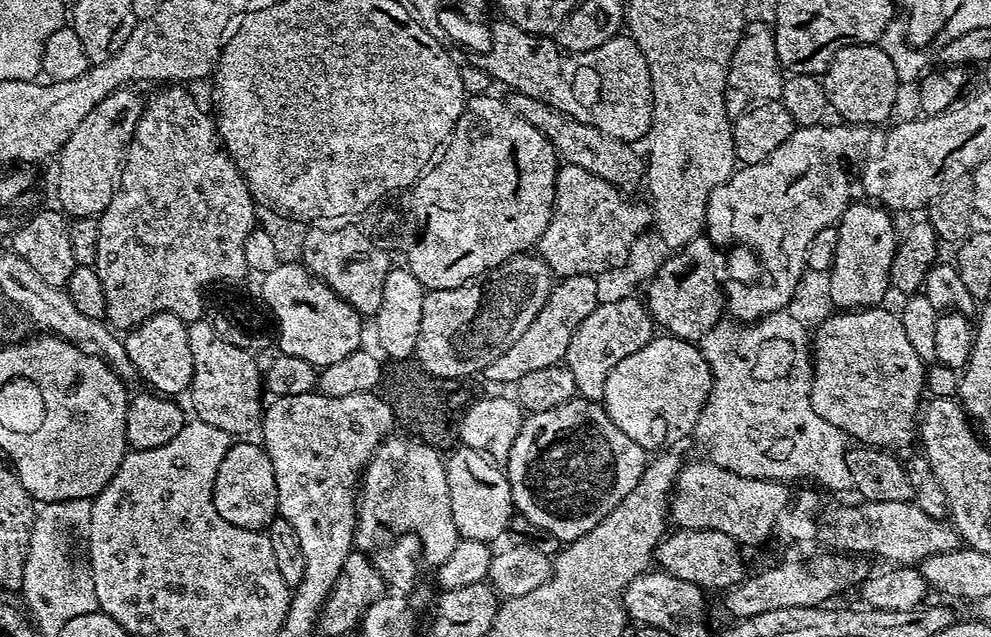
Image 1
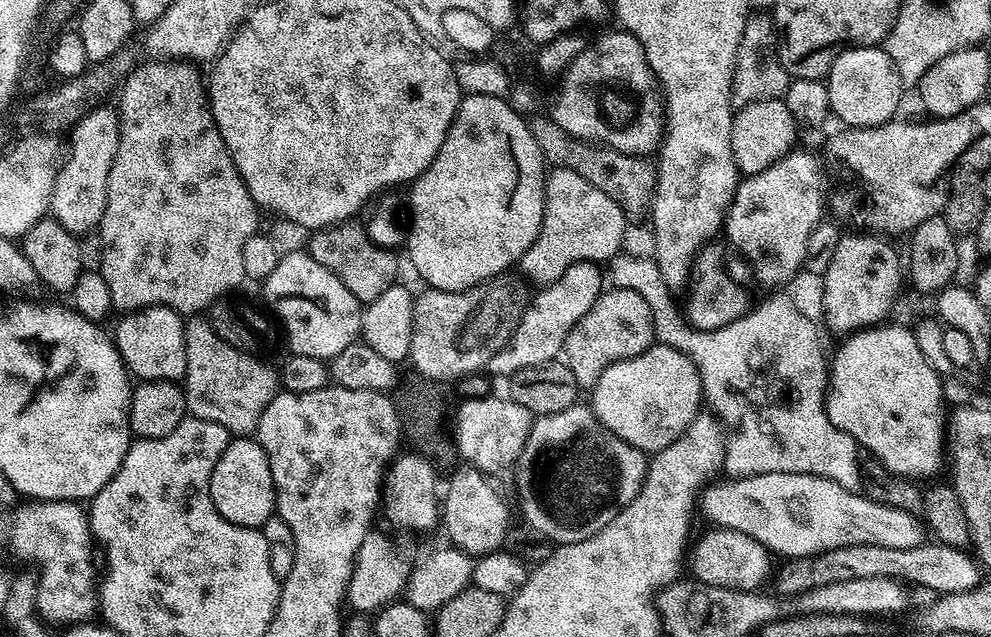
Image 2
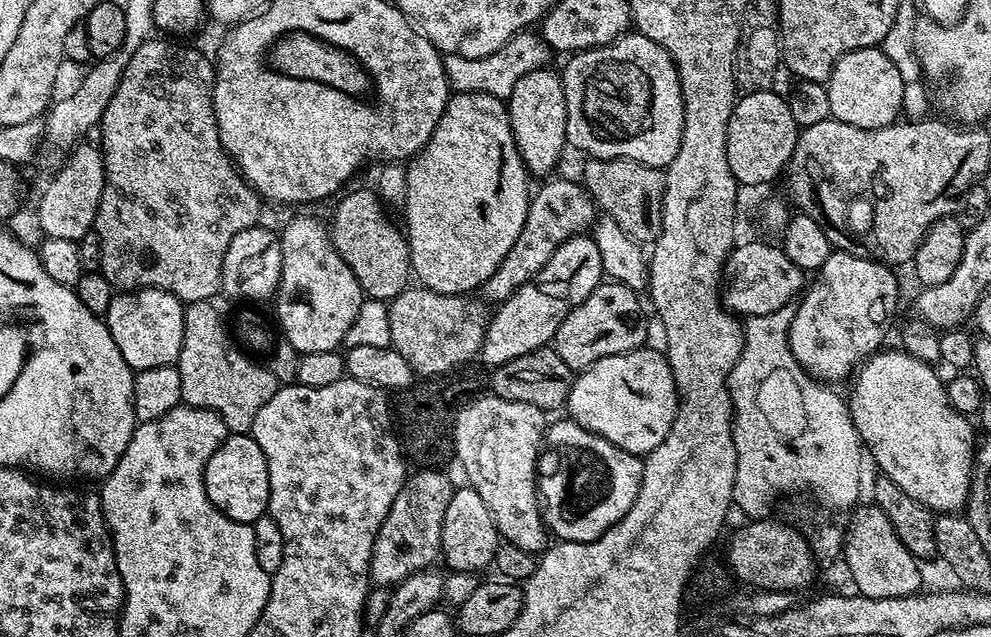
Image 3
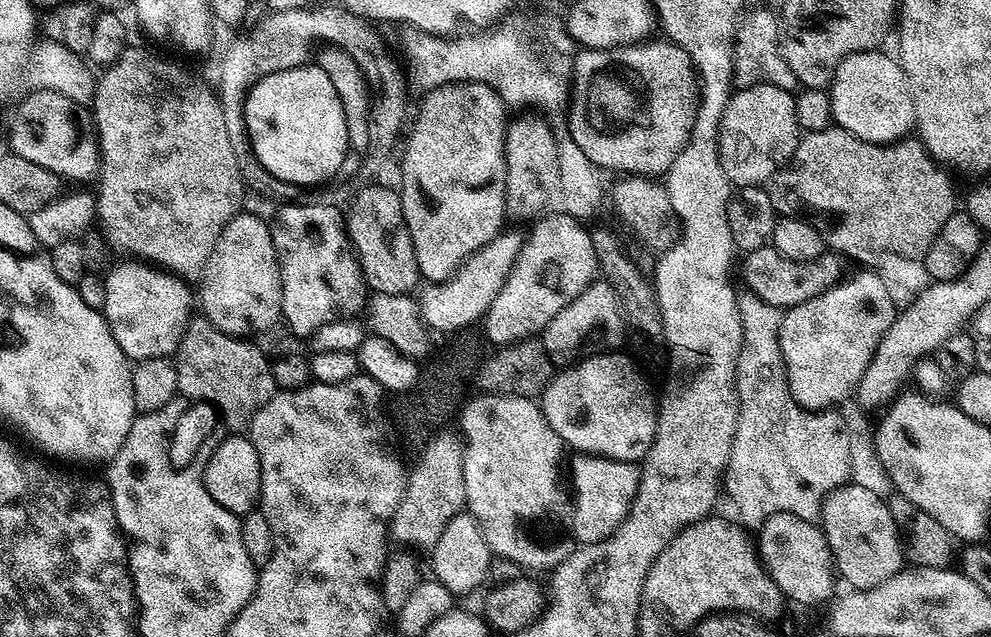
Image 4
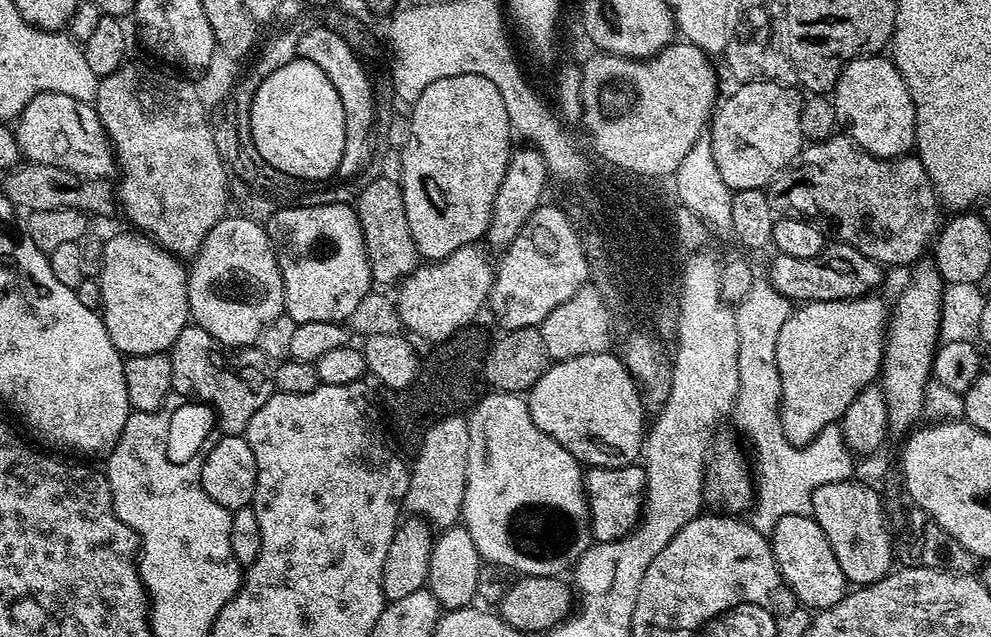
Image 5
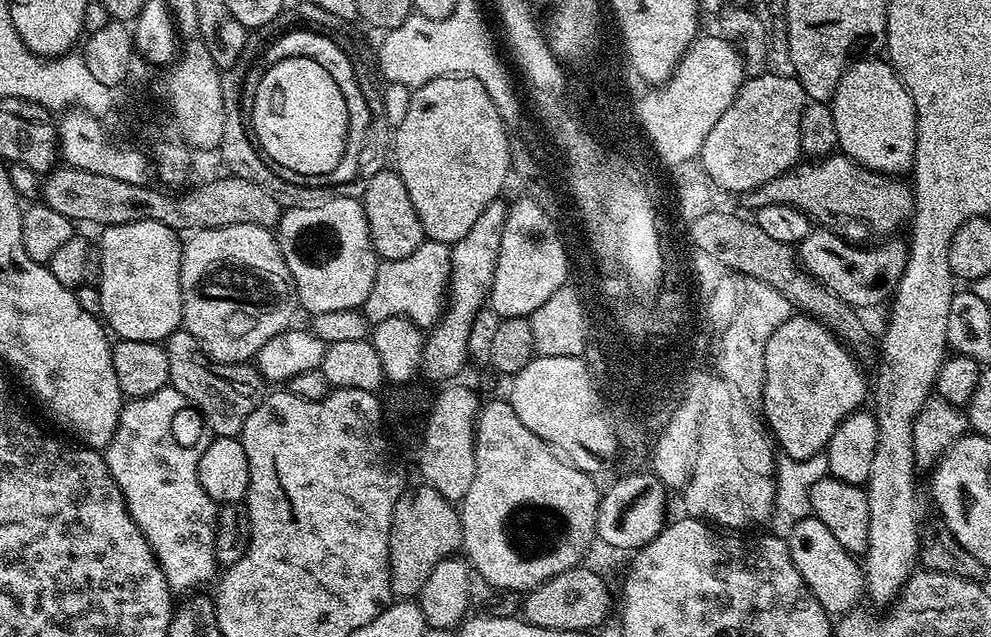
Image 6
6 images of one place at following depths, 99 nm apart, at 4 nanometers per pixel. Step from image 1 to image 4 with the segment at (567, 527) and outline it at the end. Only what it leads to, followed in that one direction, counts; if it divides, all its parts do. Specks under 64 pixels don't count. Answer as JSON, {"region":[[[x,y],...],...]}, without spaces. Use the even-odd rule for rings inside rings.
{"region":[[[587,454],[573,455],[572,488],[576,491],[576,501],[572,504],[572,528],[570,535],[577,545],[593,544],[612,535],[613,530],[626,518],[640,485],[640,469],[627,460],[611,460],[605,456]]]}

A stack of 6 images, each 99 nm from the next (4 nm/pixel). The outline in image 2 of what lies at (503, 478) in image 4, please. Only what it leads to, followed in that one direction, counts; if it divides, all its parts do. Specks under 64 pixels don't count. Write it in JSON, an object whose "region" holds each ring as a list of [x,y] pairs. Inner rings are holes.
{"region":[[[489,394],[475,400],[464,400],[459,405],[454,425],[458,456],[461,461],[470,462],[471,467],[485,474],[504,472],[520,459],[526,446],[526,438],[532,429],[534,413],[518,402]]]}

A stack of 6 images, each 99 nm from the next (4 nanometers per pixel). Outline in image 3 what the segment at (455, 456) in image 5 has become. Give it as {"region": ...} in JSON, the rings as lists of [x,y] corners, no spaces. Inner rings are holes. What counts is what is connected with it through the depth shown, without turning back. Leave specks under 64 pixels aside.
{"region":[[[444,470],[419,471],[405,479],[398,498],[394,498],[394,506],[390,506],[378,530],[368,571],[373,585],[395,586],[410,574],[433,567],[435,560],[441,559],[442,522],[446,518],[446,506],[450,506],[454,484],[448,481]]]}

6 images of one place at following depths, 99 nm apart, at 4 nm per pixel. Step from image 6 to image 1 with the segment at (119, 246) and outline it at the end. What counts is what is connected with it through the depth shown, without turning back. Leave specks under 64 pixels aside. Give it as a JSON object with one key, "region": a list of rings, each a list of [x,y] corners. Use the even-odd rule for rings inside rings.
{"region":[[[159,312],[146,318],[123,337],[124,349],[134,366],[136,376],[144,379],[149,389],[169,398],[187,393],[192,385],[194,358],[190,358],[188,324],[169,312]]]}

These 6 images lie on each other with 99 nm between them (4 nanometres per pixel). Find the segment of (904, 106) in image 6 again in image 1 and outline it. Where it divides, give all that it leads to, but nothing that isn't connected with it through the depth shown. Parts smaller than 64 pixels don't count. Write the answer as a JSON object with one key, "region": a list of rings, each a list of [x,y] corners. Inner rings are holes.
{"region":[[[850,44],[838,50],[823,81],[831,111],[853,126],[873,126],[891,117],[901,86],[894,63],[876,44]]]}

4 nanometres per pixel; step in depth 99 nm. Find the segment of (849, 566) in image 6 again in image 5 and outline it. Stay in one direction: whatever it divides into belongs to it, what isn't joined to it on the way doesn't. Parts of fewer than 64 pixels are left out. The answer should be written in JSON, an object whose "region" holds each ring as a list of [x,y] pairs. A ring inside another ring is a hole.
{"region":[[[786,514],[786,518],[774,526],[770,539],[780,579],[801,600],[797,601],[805,609],[819,610],[834,606],[849,591],[850,584],[844,579],[830,542],[811,515]]]}

